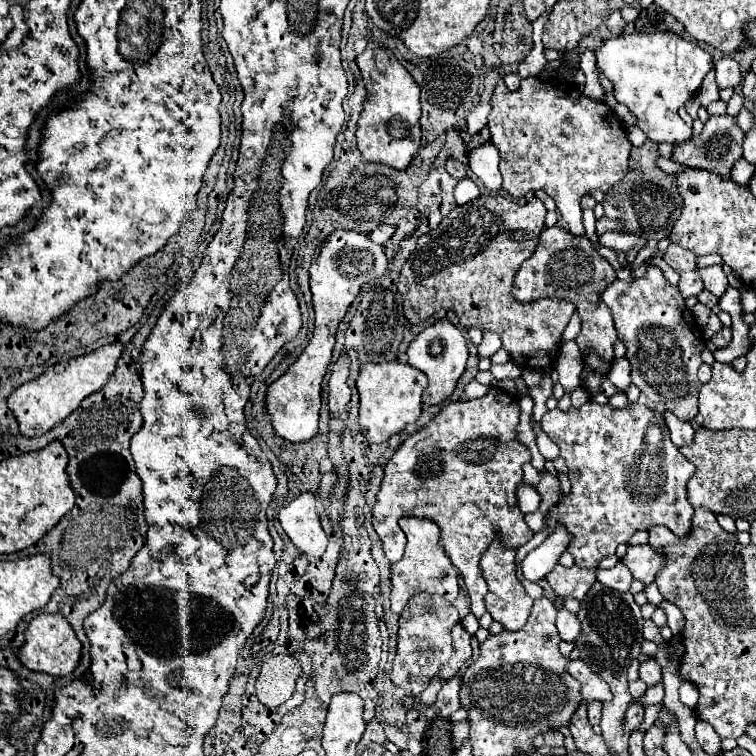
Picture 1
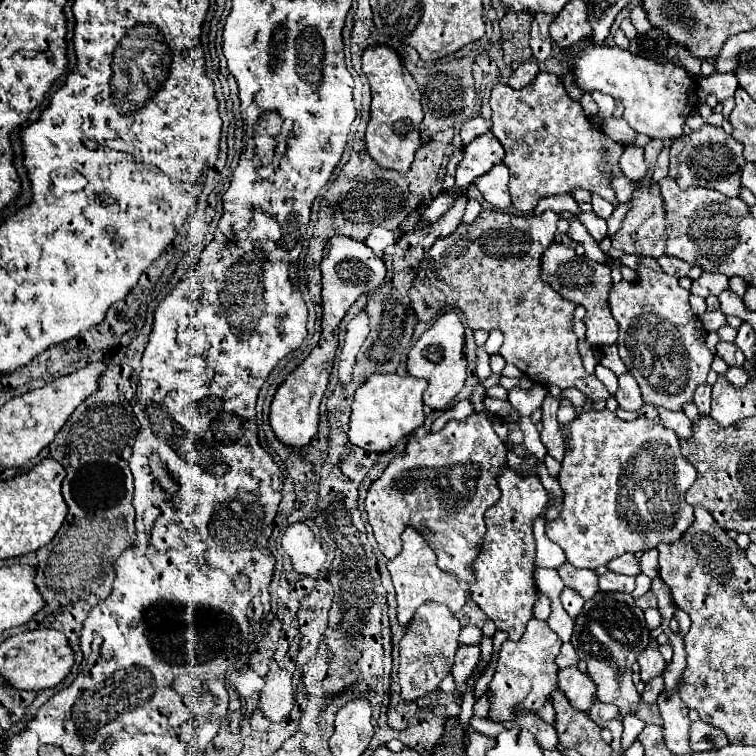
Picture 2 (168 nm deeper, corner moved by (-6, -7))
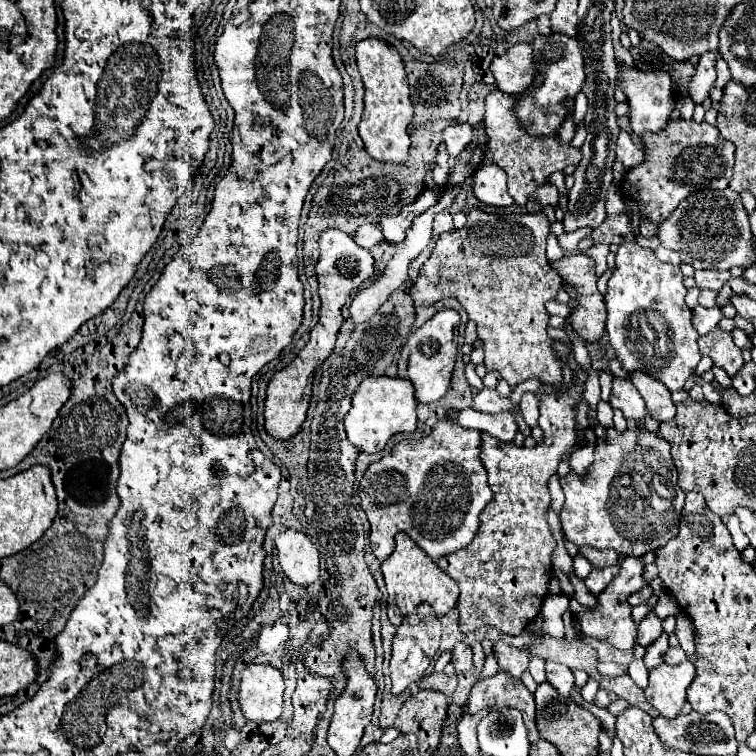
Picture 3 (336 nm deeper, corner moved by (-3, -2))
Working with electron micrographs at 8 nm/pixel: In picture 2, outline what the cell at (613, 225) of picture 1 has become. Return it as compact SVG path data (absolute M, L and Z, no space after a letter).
M579 212L577 214L577 220L587 228L587 232L599 242L601 238L607 236L607 222L593 216L593 212Z

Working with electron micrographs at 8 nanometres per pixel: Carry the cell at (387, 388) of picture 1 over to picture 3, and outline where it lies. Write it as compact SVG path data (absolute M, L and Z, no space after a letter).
M366 377L354 397L348 415L344 417L344 427L348 441L364 453L378 453L386 447L388 439L396 433L412 433L416 429L416 399L414 385L402 377Z

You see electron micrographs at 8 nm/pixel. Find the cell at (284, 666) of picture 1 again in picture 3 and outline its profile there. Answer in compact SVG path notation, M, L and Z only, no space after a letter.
M250 665L242 671L240 705L248 721L276 721L282 715L284 679L272 665Z

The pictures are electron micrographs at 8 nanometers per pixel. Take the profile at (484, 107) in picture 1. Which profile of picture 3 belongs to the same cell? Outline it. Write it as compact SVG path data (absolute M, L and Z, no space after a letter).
M468 123L450 125L448 129L444 129L444 143L452 157L458 157L462 153L462 147L466 147L466 143L470 141L472 141L472 127Z

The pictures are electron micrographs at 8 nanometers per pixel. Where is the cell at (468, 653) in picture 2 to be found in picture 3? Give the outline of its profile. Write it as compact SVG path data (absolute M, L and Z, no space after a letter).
M458 643L452 649L452 665L456 667L456 673L468 671L472 667L472 649L466 643Z

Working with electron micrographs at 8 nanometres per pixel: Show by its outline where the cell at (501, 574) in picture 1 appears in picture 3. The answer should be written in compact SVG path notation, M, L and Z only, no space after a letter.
M578 367L576 377L578 377L578 385L574 389L570 389L568 395L558 397L556 393L550 393L550 395L542 397L538 425L544 431L544 441L538 443L534 449L516 447L514 443L500 443L498 439L482 433L482 463L488 471L488 485L494 491L494 499L488 503L488 507L480 515L480 529L478 529L474 541L468 547L464 547L462 551L456 551L448 557L438 559L438 567L446 575L450 575L460 587L458 609L460 609L462 633L472 633L482 625L492 625L508 635L520 635L526 629L526 625L538 617L538 613L542 609L542 601L548 591L548 581L552 577L550 555L556 547L556 541L554 541L554 537L548 529L546 517L544 517L546 509L550 505L548 477L558 469L562 455L566 451L570 451L576 443L576 435L574 435L576 419L574 419L572 407L578 405L578 401L582 399L586 373Z

